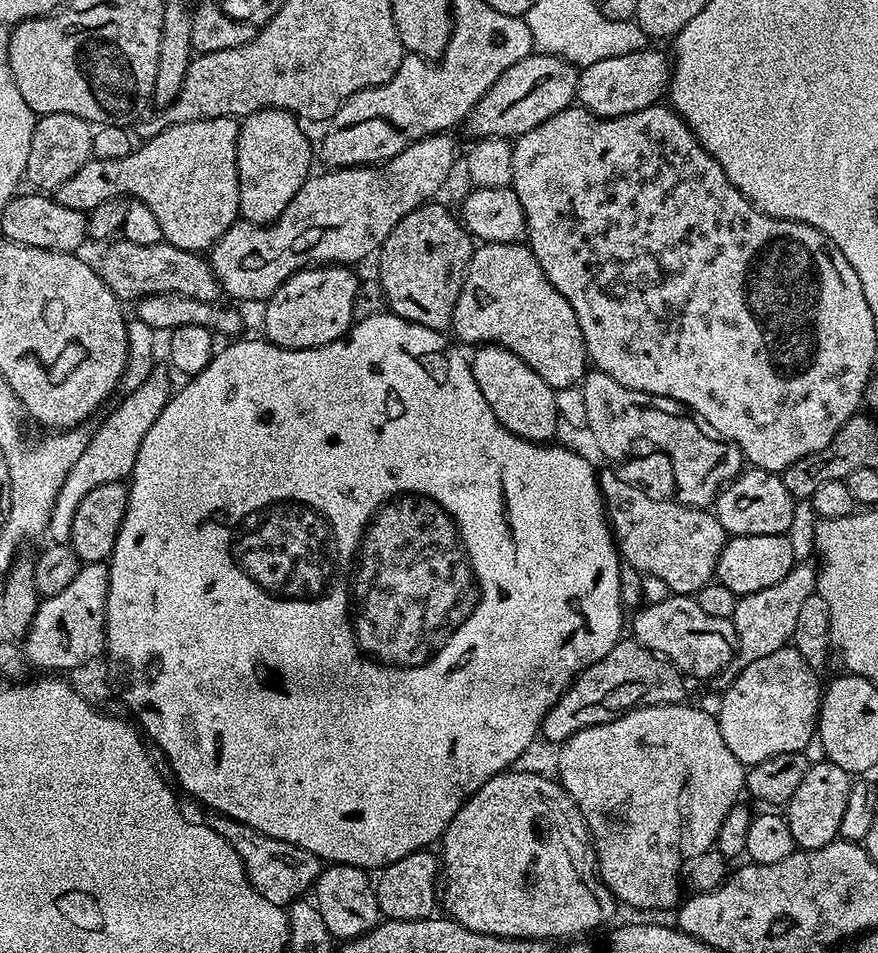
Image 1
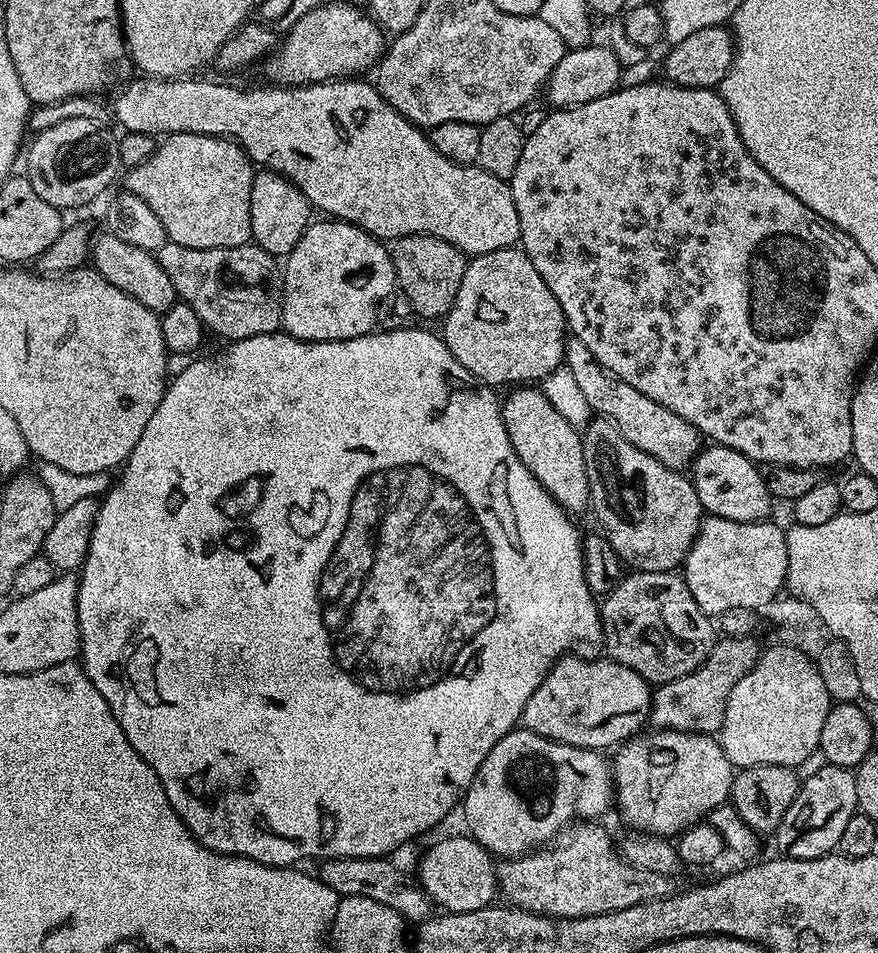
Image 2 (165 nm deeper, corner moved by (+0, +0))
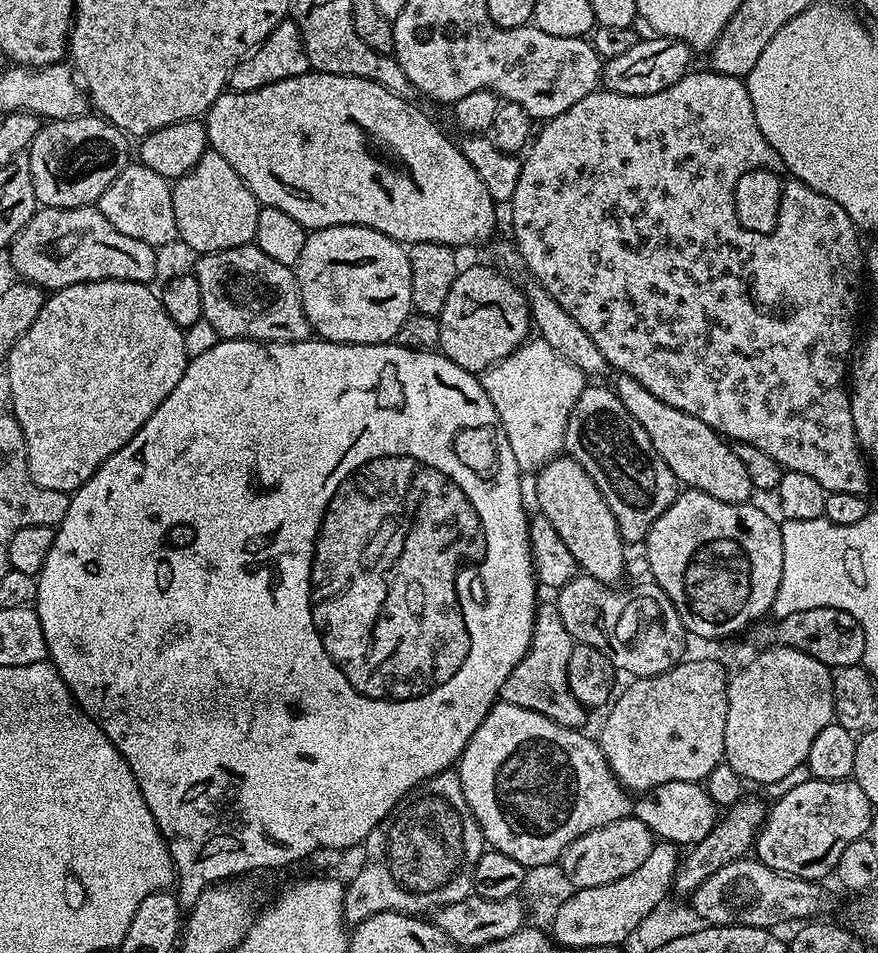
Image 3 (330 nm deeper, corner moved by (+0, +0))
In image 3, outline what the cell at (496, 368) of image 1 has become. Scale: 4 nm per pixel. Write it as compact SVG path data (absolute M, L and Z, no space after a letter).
M560 454L545 464L548 465L536 476L539 515L550 518L550 526L554 526L558 538L566 542L566 550L574 554L576 567L583 575L592 576L603 584L615 585L624 572L626 541L620 536L610 506L606 506L606 498L602 498L590 474L586 474L571 456Z

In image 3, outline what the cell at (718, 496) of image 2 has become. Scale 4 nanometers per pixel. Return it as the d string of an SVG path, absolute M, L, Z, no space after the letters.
M620 374L615 377L614 391L622 406L630 410L630 414L650 434L650 442L654 450L670 466L677 481L685 489L693 488L702 494L710 494L710 498L718 498L718 502L731 504L747 504L754 491L746 469L738 459L735 447L720 433L715 432L706 422L698 422L690 414L682 410L674 410L674 406L666 406L660 398L654 398L648 390L634 378Z

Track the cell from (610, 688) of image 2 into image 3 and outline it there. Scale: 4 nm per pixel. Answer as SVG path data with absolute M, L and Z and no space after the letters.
M541 603L536 610L536 624L532 627L532 641L528 647L528 653L521 658L518 666L514 666L514 670L510 670L510 674L504 683L503 703L522 706L526 710L534 710L538 714L558 722L563 728L583 729L585 727L583 724L586 708L576 700L568 685L567 666L570 664L570 654L573 645L574 641L570 630L566 630L566 625L562 623L562 614L558 614L555 603Z

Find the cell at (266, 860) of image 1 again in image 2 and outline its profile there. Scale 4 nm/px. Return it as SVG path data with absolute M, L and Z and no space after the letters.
M338 856L323 861L324 865L318 869L318 875L330 890L334 890L339 896L361 896L362 898L374 898L374 902L382 902L382 906L390 906L405 921L423 922L433 915L434 905L429 896L420 889L419 883L412 880L396 864L391 864L391 859L375 856L374 858L354 858L353 856Z

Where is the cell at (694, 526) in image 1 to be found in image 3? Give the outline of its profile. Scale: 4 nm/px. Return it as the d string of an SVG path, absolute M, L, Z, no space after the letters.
M589 383L582 390L582 394L578 394L578 402L574 402L574 410L570 410L570 418L566 422L563 451L578 461L582 470L586 470L586 474L590 474L602 498L606 498L606 506L610 506L610 514L614 514L614 522L623 540L644 542L647 541L650 526L654 526L660 515L676 501L678 481L670 466L666 466L666 462L662 462L662 458L654 450L650 434L646 434L646 430L642 430L642 426L632 417L630 410L622 406L615 391L611 387L603 388L600 384L603 383Z

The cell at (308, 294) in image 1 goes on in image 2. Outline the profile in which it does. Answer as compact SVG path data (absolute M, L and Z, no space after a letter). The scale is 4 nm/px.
M320 218L309 224L302 238L298 238L298 246L294 246L292 253L283 261L282 275L284 301L280 323L283 331L299 340L314 342L349 340L368 335L376 328L376 307L397 287L391 251L358 225L335 218Z

